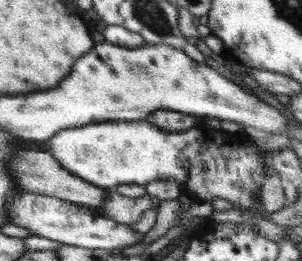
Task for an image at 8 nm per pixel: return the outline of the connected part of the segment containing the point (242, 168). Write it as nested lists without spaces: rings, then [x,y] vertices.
[[[140,119],[138,121],[98,121],[96,123],[90,123],[90,124],[82,125],[79,127],[72,127],[69,129],[64,129],[64,130],[58,131],[52,138],[49,138],[47,143],[48,143],[49,154],[51,154],[62,165],[62,168],[65,168],[68,172],[71,172],[72,174],[75,174],[76,176],[79,176],[82,180],[85,180],[86,182],[91,182],[91,184],[94,184],[96,186],[100,186],[103,189],[113,189],[117,186],[117,184],[136,183],[136,184],[145,185],[147,182],[152,182],[153,180],[156,180],[156,179],[161,180],[161,181],[172,179],[173,181],[176,181],[179,184],[179,187],[181,189],[183,188],[183,185],[186,186],[185,189],[187,190],[187,193],[192,198],[194,198],[195,200],[198,200],[199,202],[206,202],[206,200],[208,200],[210,198],[214,198],[214,197],[224,198],[224,200],[231,202],[234,205],[234,208],[238,208],[237,204],[240,204],[240,206],[242,206],[242,208],[245,208],[245,209],[252,208],[252,210],[255,211],[256,213],[258,213],[258,210],[253,205],[254,204],[254,197],[253,196],[256,196],[256,194],[260,195],[260,188],[261,188],[262,184],[264,184],[265,178],[266,178],[267,167],[272,167],[272,166],[267,166],[267,164],[263,161],[263,156],[268,151],[263,150],[260,147],[258,147],[258,144],[256,145],[255,143],[253,143],[251,141],[251,139],[244,134],[232,134],[232,133],[228,134],[228,133],[225,133],[222,129],[214,130],[214,129],[210,129],[210,128],[208,129],[208,128],[203,128],[203,127],[201,127],[199,130],[194,130],[194,131],[191,129],[188,129],[185,131],[170,132],[170,131],[164,131],[164,130],[158,128],[157,126],[154,126],[153,124],[150,124],[149,122],[144,121],[143,119]]]

